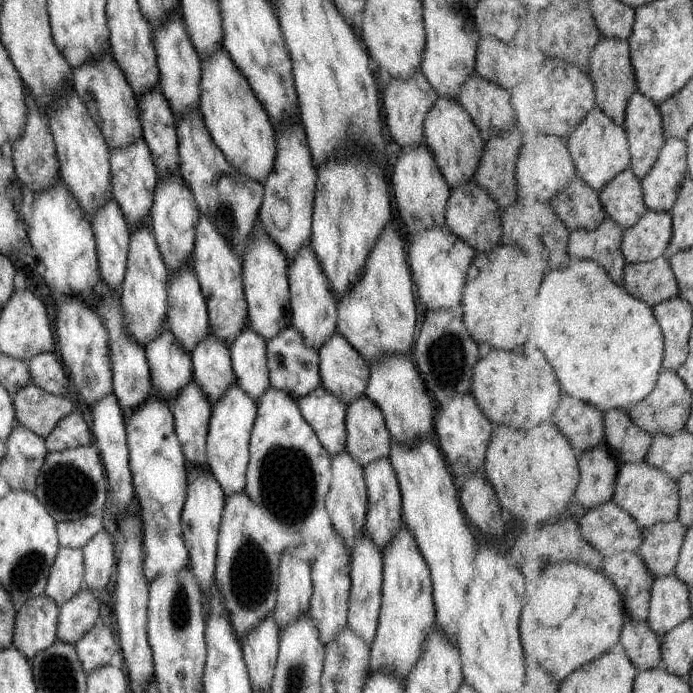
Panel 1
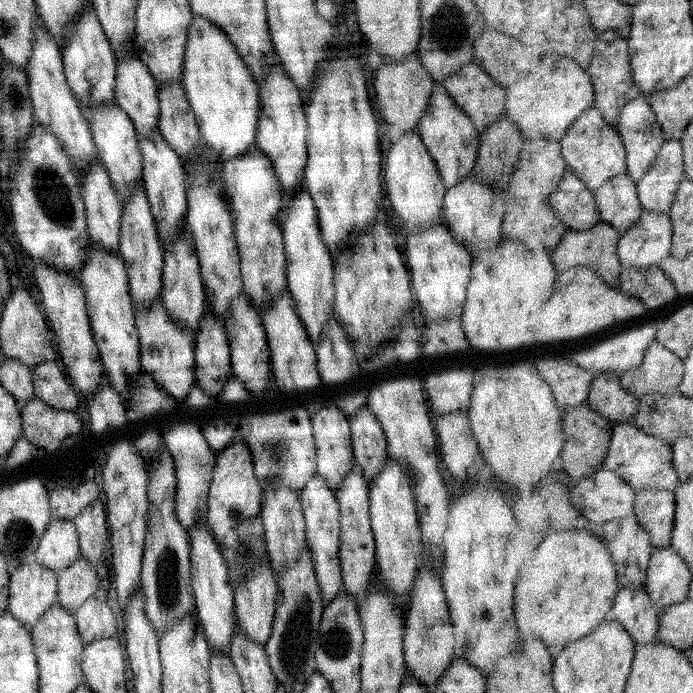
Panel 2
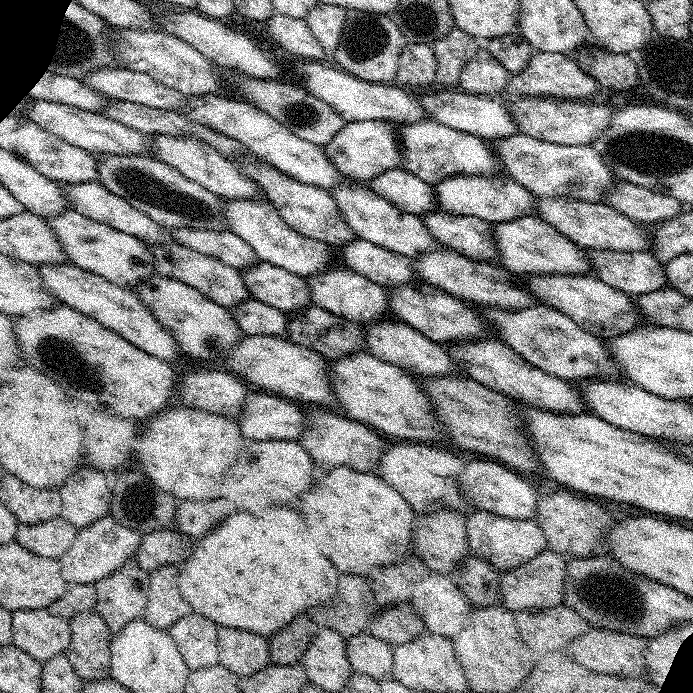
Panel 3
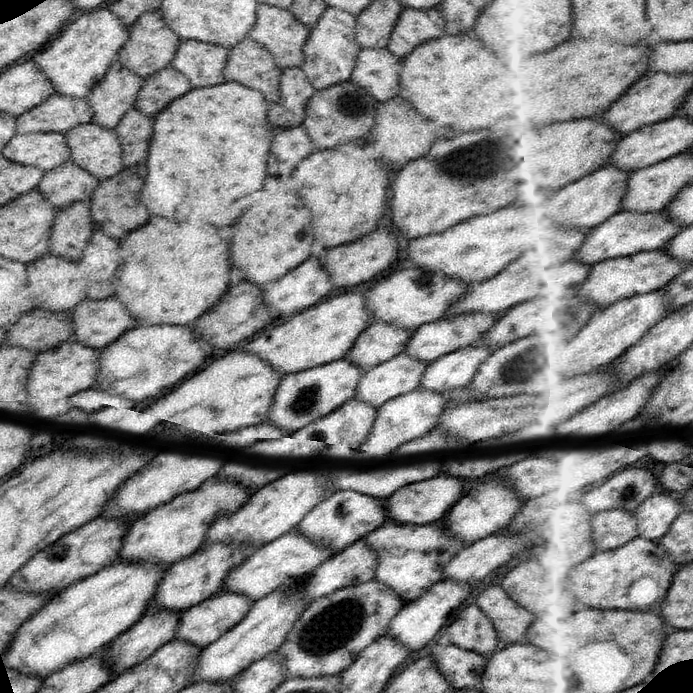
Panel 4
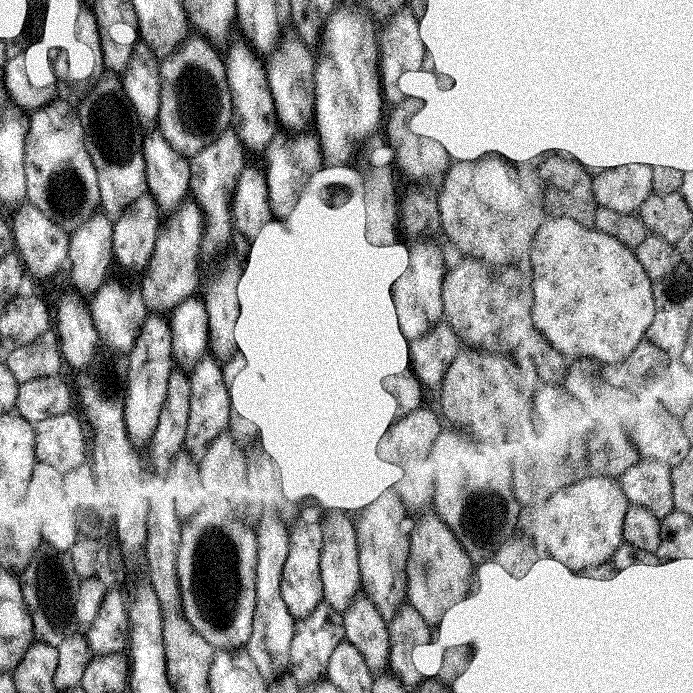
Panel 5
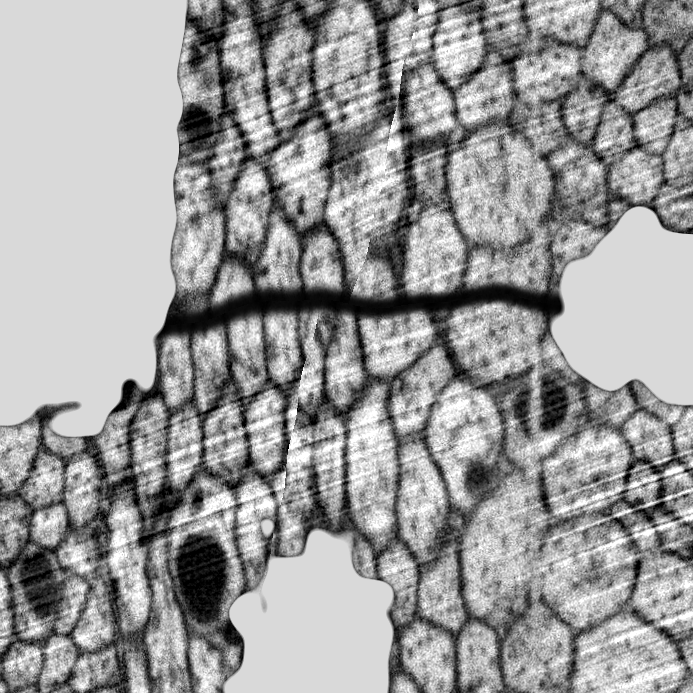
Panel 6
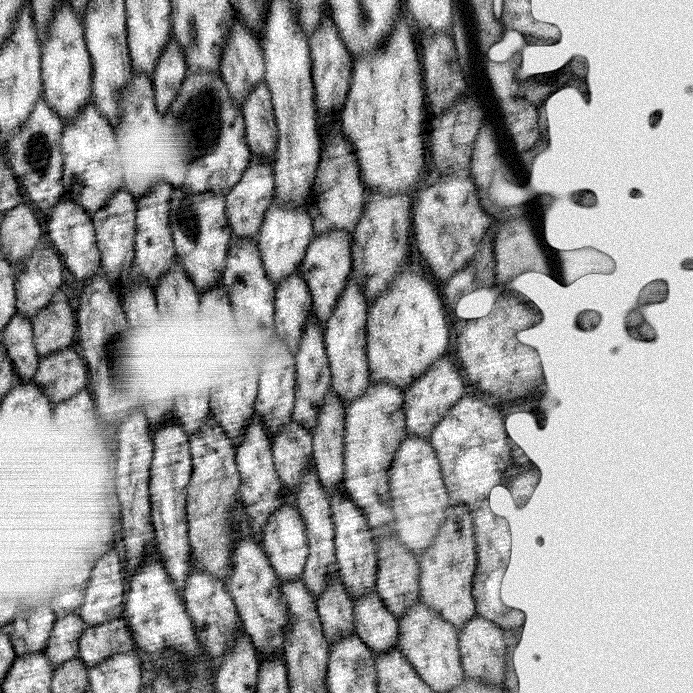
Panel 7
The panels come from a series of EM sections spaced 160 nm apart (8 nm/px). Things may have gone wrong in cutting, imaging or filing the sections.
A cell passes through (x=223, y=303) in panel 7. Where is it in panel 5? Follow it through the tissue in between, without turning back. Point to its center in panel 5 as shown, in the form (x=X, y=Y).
(x=209, y=402)

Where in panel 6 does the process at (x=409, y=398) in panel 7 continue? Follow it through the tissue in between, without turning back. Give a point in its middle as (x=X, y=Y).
(x=409, y=400)

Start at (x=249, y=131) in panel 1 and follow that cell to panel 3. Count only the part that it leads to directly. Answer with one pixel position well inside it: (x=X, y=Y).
(x=670, y=363)

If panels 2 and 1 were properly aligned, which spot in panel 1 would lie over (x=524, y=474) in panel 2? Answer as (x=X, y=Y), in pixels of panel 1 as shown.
(x=530, y=495)

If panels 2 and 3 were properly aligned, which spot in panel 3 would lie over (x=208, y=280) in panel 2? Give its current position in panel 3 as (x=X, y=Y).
(x=481, y=258)

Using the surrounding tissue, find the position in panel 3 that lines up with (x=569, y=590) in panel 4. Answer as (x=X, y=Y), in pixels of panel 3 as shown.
(x=414, y=9)

